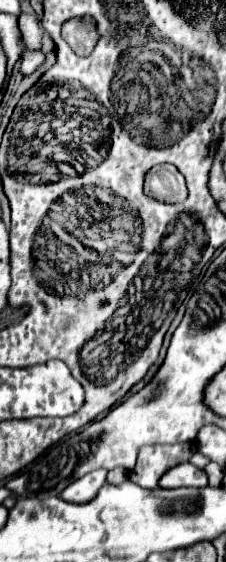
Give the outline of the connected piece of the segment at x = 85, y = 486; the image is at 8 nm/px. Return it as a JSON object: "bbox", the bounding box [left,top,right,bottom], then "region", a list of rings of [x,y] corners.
{"bbox":[60,470,106,504],"region":[[[94,470],[88,472],[86,476],[78,478],[76,482],[72,482],[62,494],[60,498],[66,502],[74,502],[74,504],[84,504],[88,500],[92,500],[92,496],[96,496],[96,492],[104,486],[106,482],[106,470]]]}

